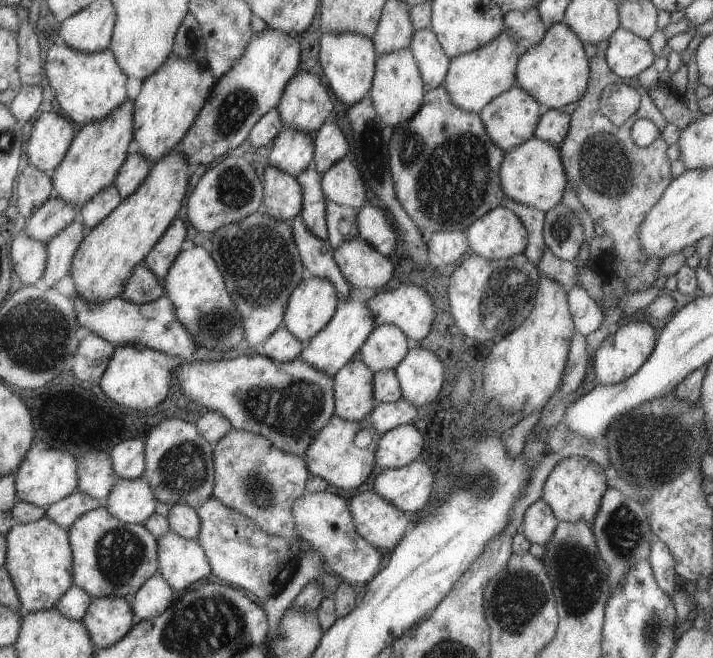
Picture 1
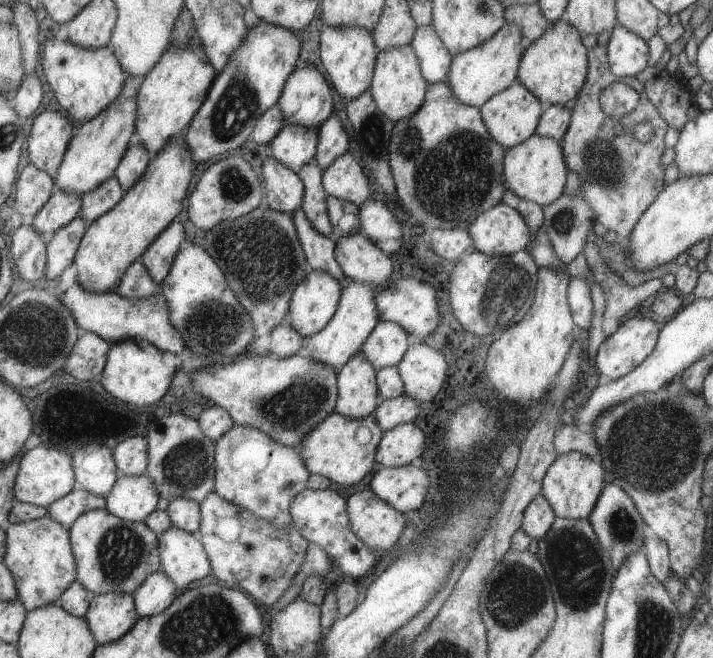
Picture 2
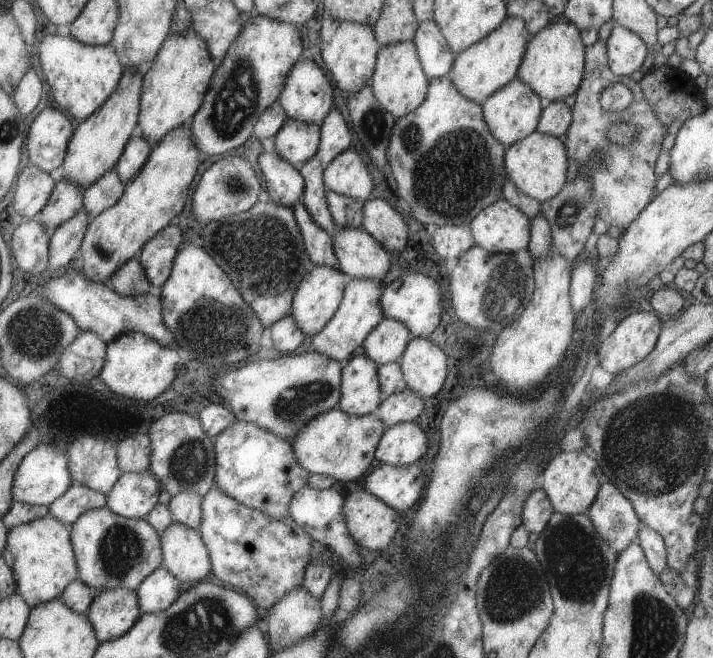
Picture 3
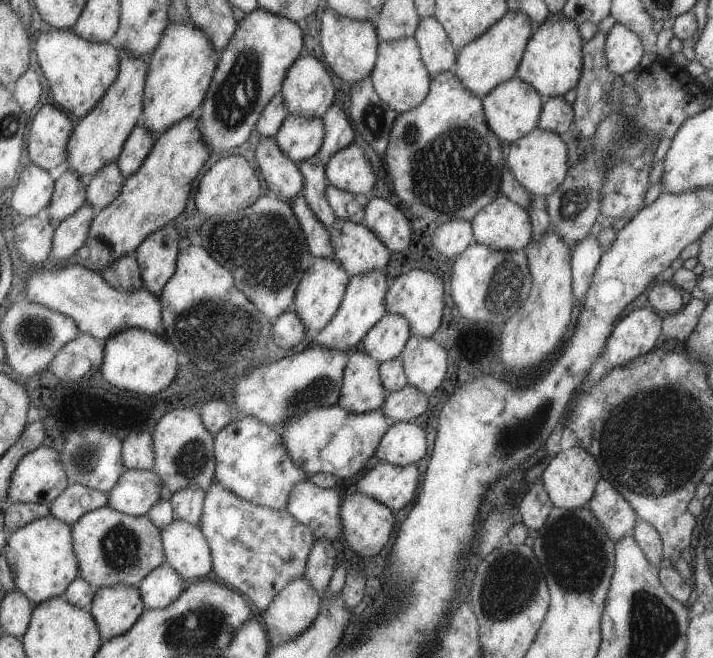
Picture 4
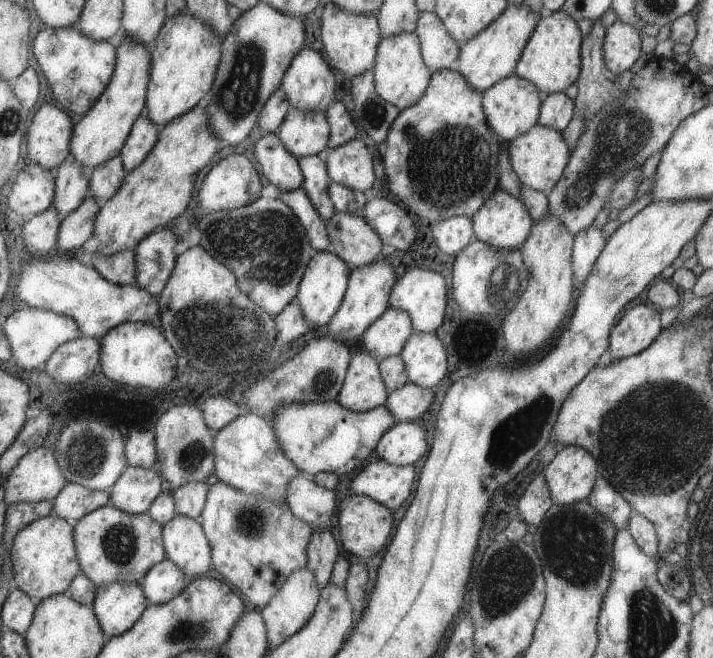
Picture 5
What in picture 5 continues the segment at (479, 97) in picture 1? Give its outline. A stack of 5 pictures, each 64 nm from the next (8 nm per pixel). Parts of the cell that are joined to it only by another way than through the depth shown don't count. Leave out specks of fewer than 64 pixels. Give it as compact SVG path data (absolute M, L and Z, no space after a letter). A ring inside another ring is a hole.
M508 4L504 12L487 28L458 46L456 71L465 78L466 84L481 94L499 80L512 75L538 19L537 12L533 12L527 4Z

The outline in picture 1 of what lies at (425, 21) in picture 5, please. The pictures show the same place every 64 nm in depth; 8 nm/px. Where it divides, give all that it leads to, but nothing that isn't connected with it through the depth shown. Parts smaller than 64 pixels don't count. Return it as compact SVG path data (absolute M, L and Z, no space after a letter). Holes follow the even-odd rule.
M431 29L417 30L409 46L425 90L444 82L450 59L441 49Z

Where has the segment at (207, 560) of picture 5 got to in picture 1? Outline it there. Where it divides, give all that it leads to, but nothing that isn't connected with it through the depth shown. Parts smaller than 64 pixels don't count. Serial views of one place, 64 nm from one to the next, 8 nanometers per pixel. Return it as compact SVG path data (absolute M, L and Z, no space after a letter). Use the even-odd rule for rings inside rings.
M175 532L156 539L158 573L177 594L211 573L209 562L196 540L185 540Z

